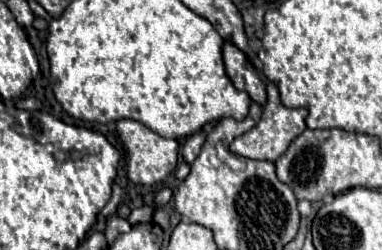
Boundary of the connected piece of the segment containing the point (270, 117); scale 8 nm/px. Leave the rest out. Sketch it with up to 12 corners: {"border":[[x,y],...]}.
{"border":[[267,81],[261,121],[229,149],[277,161],[307,127],[307,111],[287,109]]}

